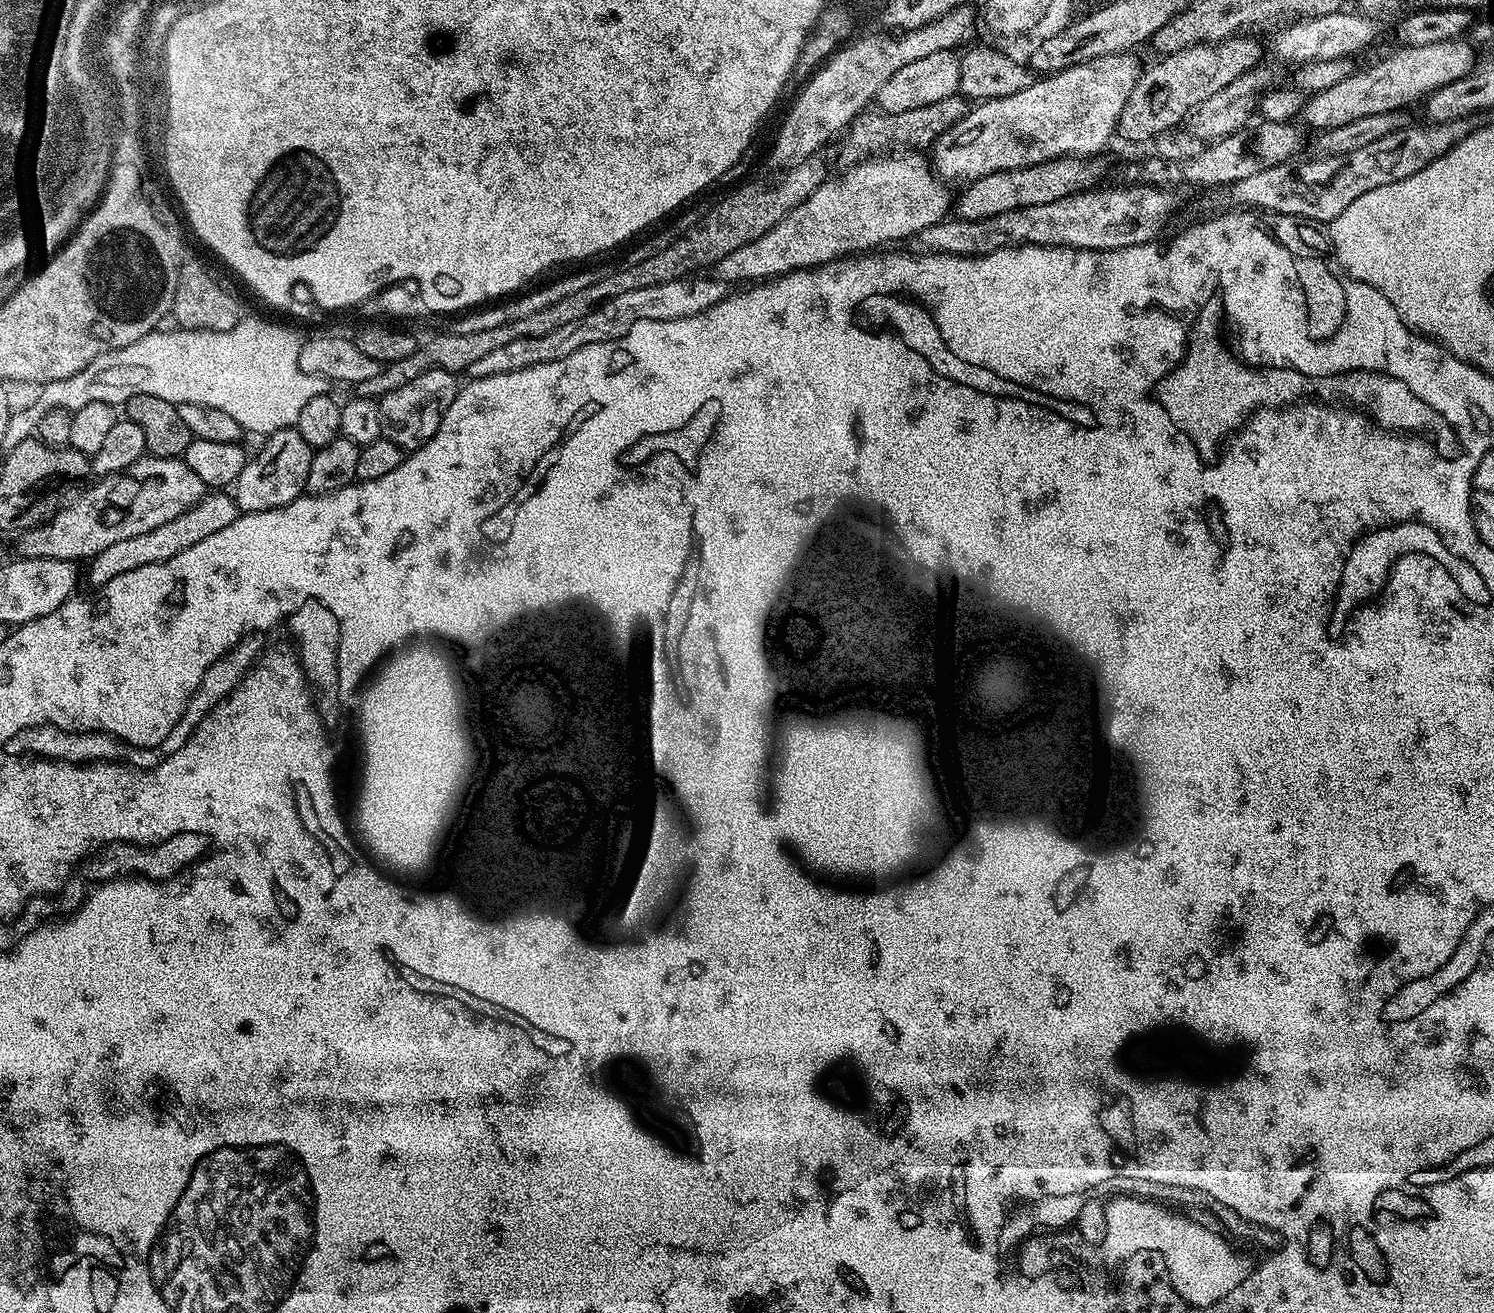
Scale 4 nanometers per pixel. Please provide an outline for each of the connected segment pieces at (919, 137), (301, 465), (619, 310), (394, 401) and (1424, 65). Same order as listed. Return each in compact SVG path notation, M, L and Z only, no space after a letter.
M947 96L938 102L930 102L930 106L918 106L914 110L902 110L902 114L865 110L852 119L843 133L844 145L840 148L840 156L844 162L859 162L881 154L894 154L899 150L928 150L936 143L936 139L950 126L954 126L970 111L969 101L963 96Z
M296 427L271 432L261 444L264 445L257 450L256 456L254 452L234 485L234 499L241 513L281 508L306 492L306 478L310 474L314 449L302 434L298 434Z
M700 278L671 280L654 286L642 286L642 290L629 290L626 294L618 294L596 305L582 318L566 322L566 326L561 326L550 334L541 334L538 338L517 338L506 346L497 346L491 354L485 354L483 358L478 358L478 362L469 366L467 379L490 378L494 374L510 374L514 370L526 370L542 362L554 362L558 358L566 358L566 354L574 354L574 350L582 350L582 346L622 338L622 334L626 334L626 330L630 330L634 322L686 318L714 306L729 295L729 285L719 278L696 279Z
M435 368L382 396L378 402L384 420L381 435L406 452L416 451L437 432L445 409L459 392L460 382L457 380L455 373Z
M1457 38L1428 46L1397 47L1397 52L1381 58L1369 68L1361 67L1348 78L1329 89L1313 92L1307 97L1302 120L1309 129L1323 130L1346 126L1354 118L1370 114L1386 114L1390 110L1407 109L1408 104L1423 101L1434 90L1468 75L1477 67L1477 49L1467 39Z

